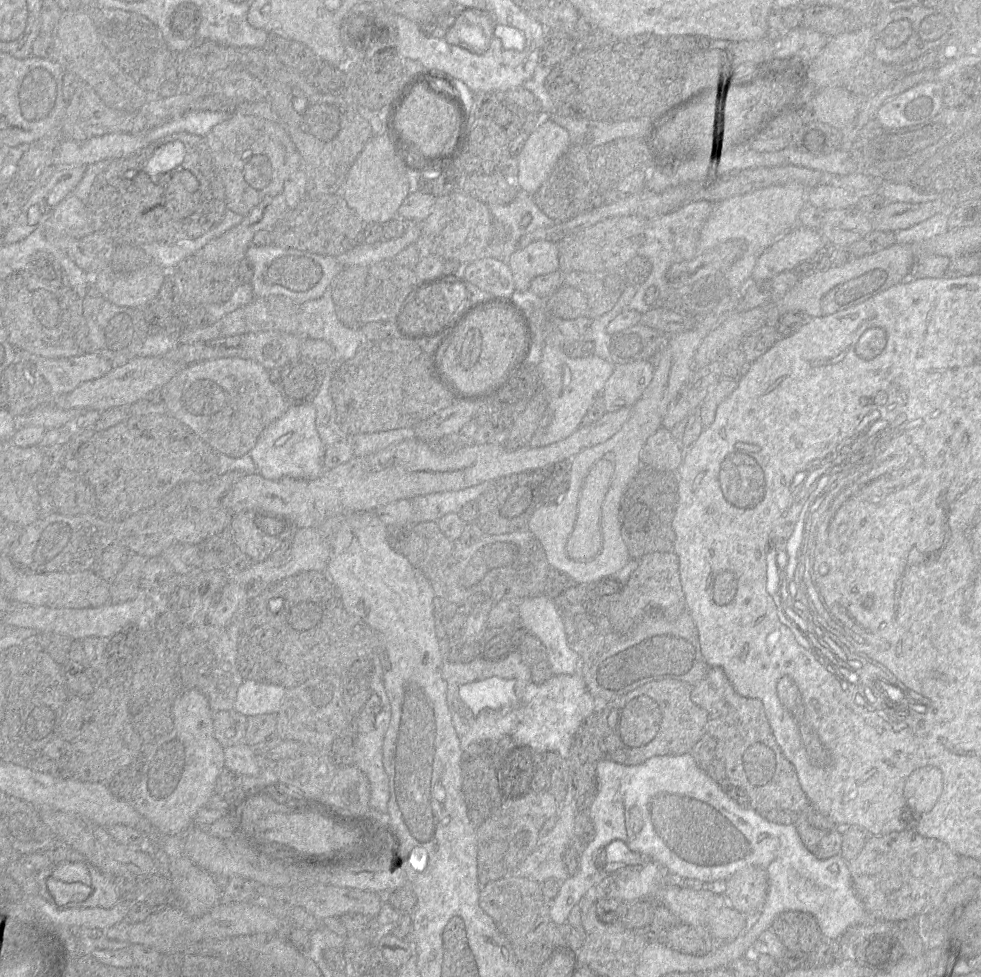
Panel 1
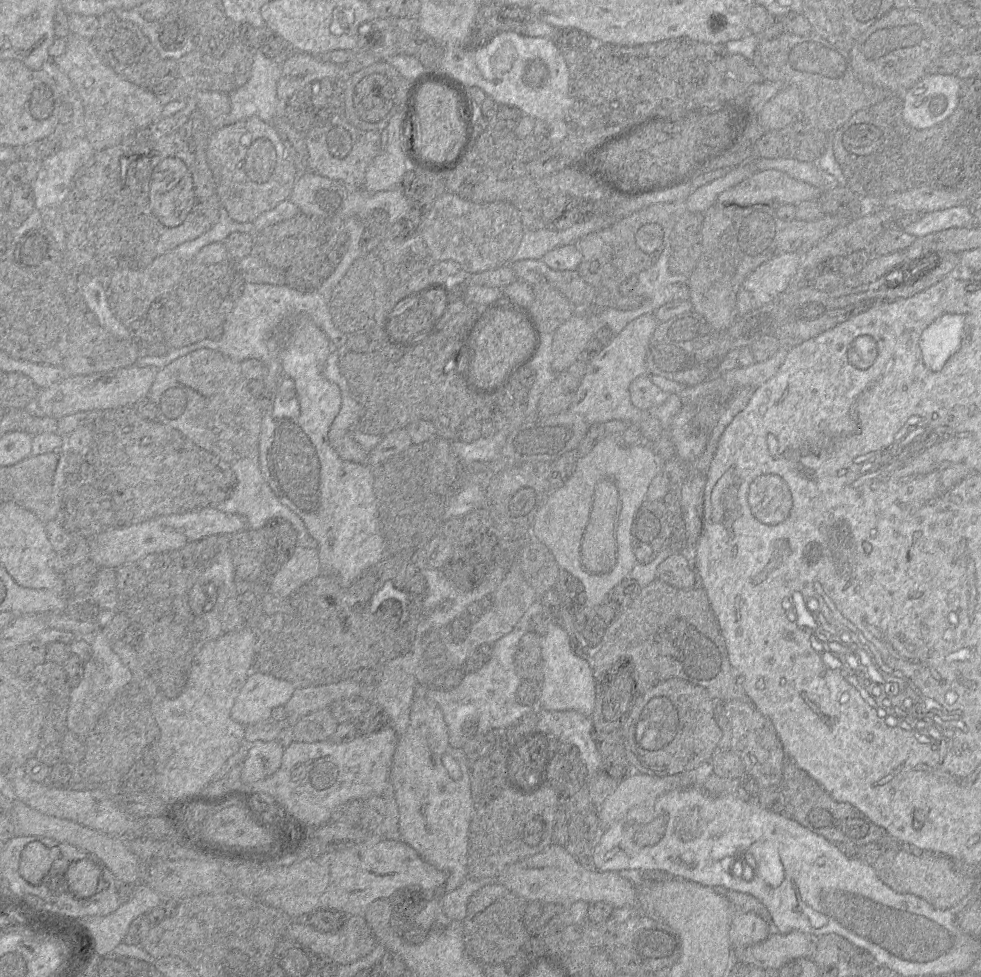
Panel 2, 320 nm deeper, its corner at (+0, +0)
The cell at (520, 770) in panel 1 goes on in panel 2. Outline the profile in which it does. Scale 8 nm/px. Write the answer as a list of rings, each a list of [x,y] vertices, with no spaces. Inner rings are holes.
[[[537,734],[522,738],[507,760],[507,787],[526,792],[534,788],[549,763],[549,738]]]

